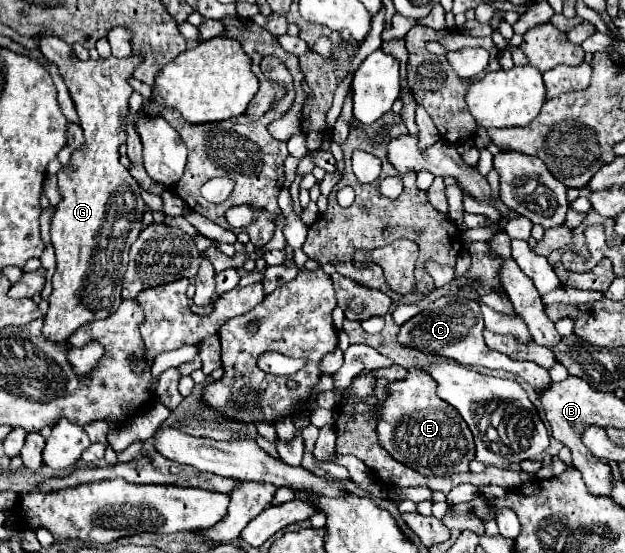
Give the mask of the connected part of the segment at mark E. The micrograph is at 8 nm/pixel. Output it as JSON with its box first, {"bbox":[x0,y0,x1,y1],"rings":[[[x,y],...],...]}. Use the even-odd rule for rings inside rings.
{"bbox":[374,371,474,475],"rings":[[[420,371],[408,373],[404,379],[394,381],[388,385],[388,397],[374,409],[378,423],[376,423],[376,433],[378,433],[378,443],[388,451],[388,455],[402,465],[422,473],[422,475],[446,475],[446,473],[464,473],[468,471],[468,463],[474,459],[474,439],[464,423],[464,419],[440,397],[436,397],[436,385],[432,377]]]}

